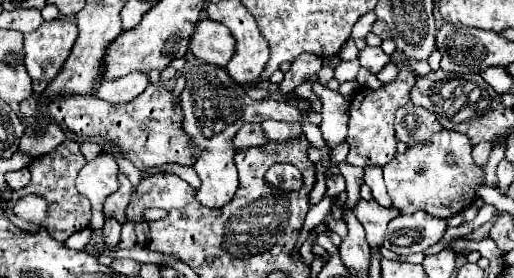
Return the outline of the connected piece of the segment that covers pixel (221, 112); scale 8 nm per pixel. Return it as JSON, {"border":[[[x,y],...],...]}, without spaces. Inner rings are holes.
{"border":[[[201,63],[201,67],[187,77],[187,85],[181,93],[181,107],[185,113],[185,131],[193,139],[193,147],[199,147],[199,159],[193,169],[201,177],[201,187],[195,193],[195,199],[211,209],[227,205],[237,191],[237,167],[233,161],[233,139],[243,123],[261,123],[265,119],[301,123],[299,107],[293,107],[283,101],[255,101],[247,91],[235,83],[225,69],[215,65]]]}

